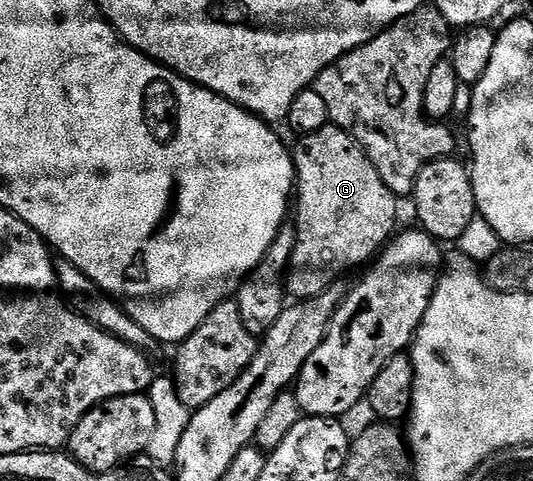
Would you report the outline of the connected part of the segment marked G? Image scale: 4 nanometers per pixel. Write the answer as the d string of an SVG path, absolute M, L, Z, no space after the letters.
M329 123L322 131L299 138L291 150L292 164L296 166L294 182L294 224L296 242L294 255L288 267L286 289L293 298L308 301L311 297L322 295L331 285L341 280L343 273L356 269L359 265L367 266L388 244L397 232L396 194L382 183L382 175L370 163L364 148L346 131Z

